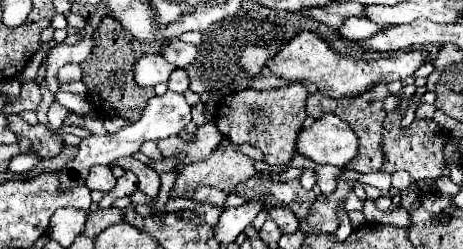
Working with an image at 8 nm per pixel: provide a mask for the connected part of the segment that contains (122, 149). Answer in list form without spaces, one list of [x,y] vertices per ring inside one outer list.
[[[164,94],[164,96],[150,98],[138,122],[124,126],[118,134],[112,134],[112,136],[88,136],[88,138],[84,138],[80,142],[80,150],[78,150],[76,158],[70,160],[60,170],[62,188],[70,188],[74,184],[82,184],[84,178],[88,176],[88,170],[94,164],[110,164],[116,158],[122,158],[122,156],[128,156],[128,154],[136,154],[138,148],[144,142],[148,142],[148,140],[160,140],[160,138],[168,138],[172,134],[180,134],[180,130],[184,130],[188,122],[190,122],[190,106],[188,106],[184,94]]]

